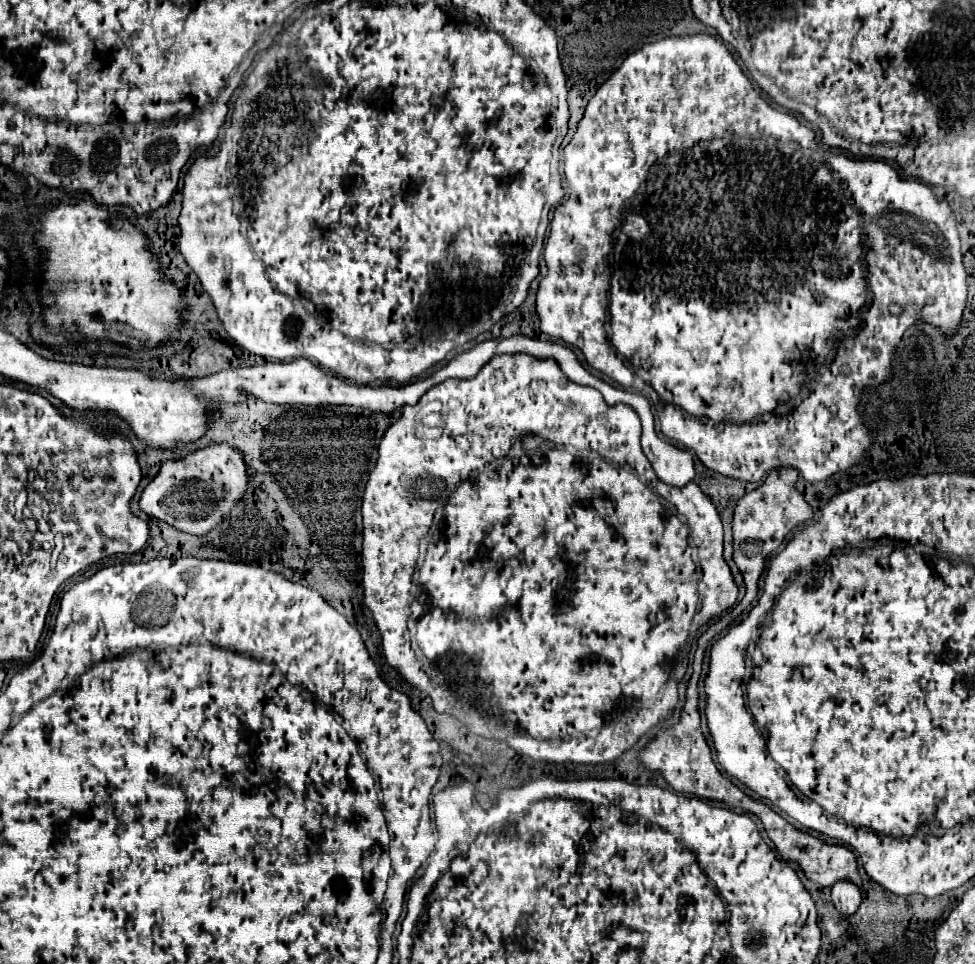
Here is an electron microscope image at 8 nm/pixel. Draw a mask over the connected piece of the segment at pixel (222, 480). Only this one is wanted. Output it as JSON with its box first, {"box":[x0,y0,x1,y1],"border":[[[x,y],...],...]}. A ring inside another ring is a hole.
{"box":[140,442,248,536],"border":[[[228,442],[210,444],[208,448],[194,450],[182,458],[170,458],[144,488],[140,496],[140,508],[186,534],[206,536],[230,514],[232,506],[246,496],[246,470],[248,462],[244,460],[244,454]]]}

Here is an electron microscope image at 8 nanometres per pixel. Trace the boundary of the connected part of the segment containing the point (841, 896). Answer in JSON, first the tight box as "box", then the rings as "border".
{"box":[832,880,860,916],"border":[[[838,880],[834,886],[832,886],[832,902],[834,906],[840,910],[840,914],[844,916],[850,916],[858,910],[860,906],[860,886],[850,882],[850,880]]]}

